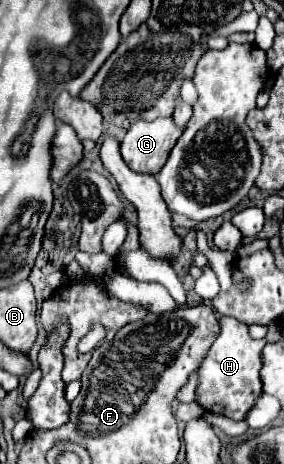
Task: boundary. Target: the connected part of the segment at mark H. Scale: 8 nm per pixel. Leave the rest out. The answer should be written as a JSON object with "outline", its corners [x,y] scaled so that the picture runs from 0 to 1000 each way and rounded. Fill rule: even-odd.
{"outline":[[[775,683],[775,722],[754,731],[732,752],[718,778],[704,782],[697,838],[683,864],[725,886],[796,894],[824,907],[852,907],[873,886],[894,877],[908,856],[923,851],[915,825],[915,765],[937,744],[937,731],[887,731],[873,718],[873,700],[824,683]]]}

